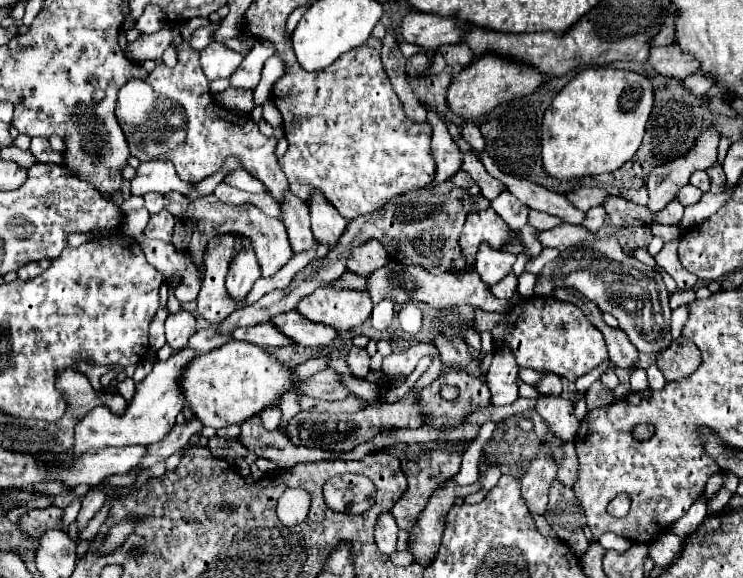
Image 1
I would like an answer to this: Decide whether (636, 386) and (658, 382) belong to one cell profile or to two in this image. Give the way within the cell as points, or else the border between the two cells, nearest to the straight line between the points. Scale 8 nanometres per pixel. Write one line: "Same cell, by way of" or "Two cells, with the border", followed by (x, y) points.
Two cells, with the border (646, 371), (647, 377), (649, 379), (650, 388)

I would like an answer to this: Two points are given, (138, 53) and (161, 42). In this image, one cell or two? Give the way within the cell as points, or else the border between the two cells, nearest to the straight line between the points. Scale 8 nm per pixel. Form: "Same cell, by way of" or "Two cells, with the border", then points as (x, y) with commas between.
Same cell, by way of (149, 42)

